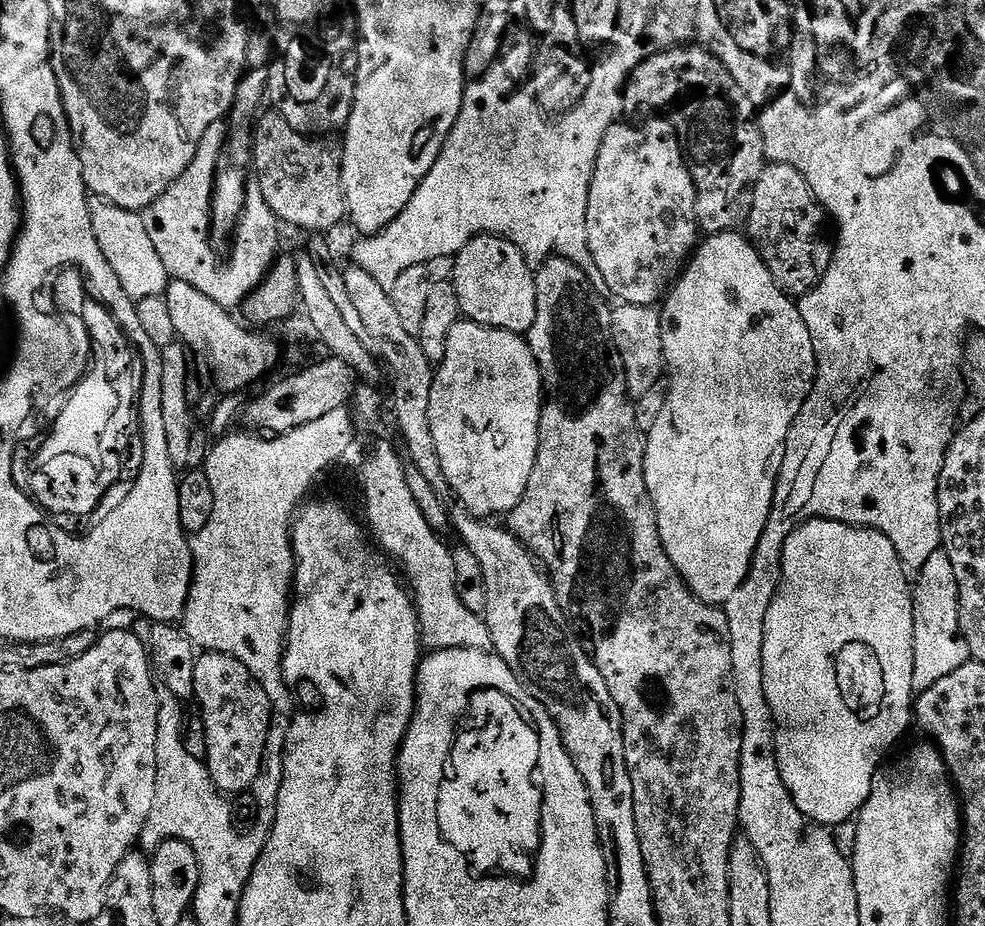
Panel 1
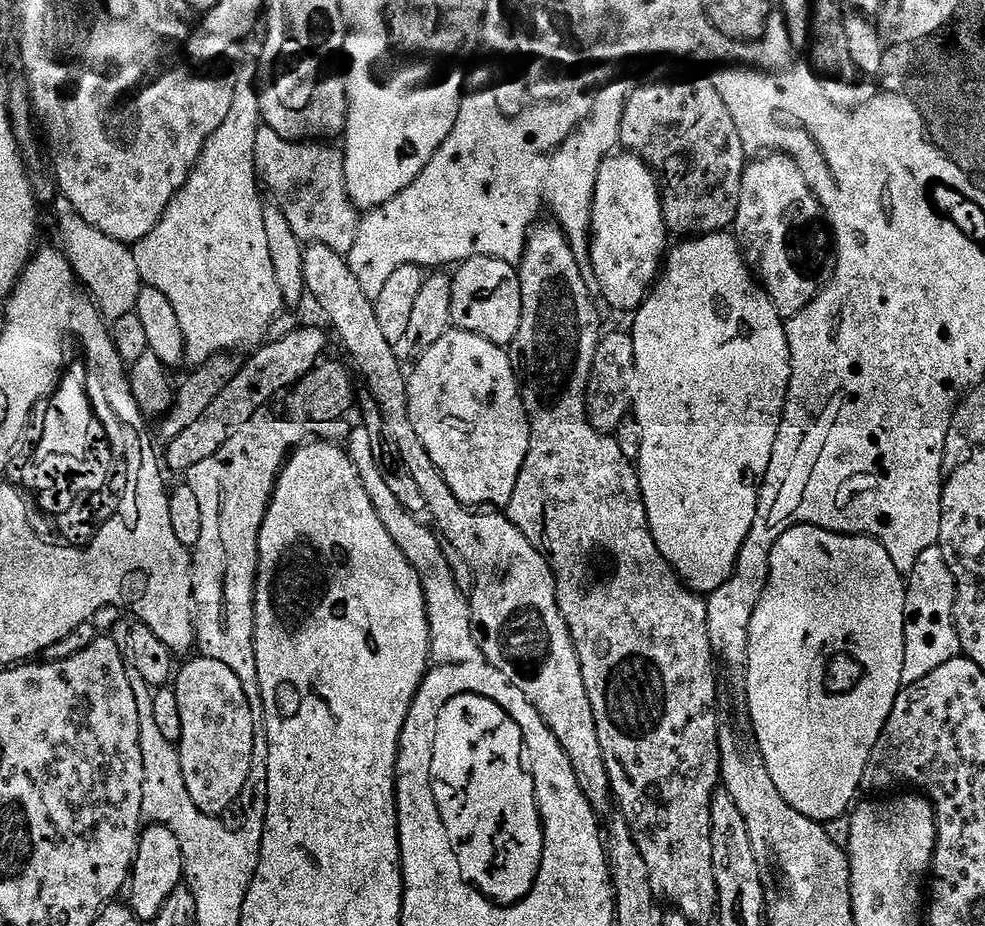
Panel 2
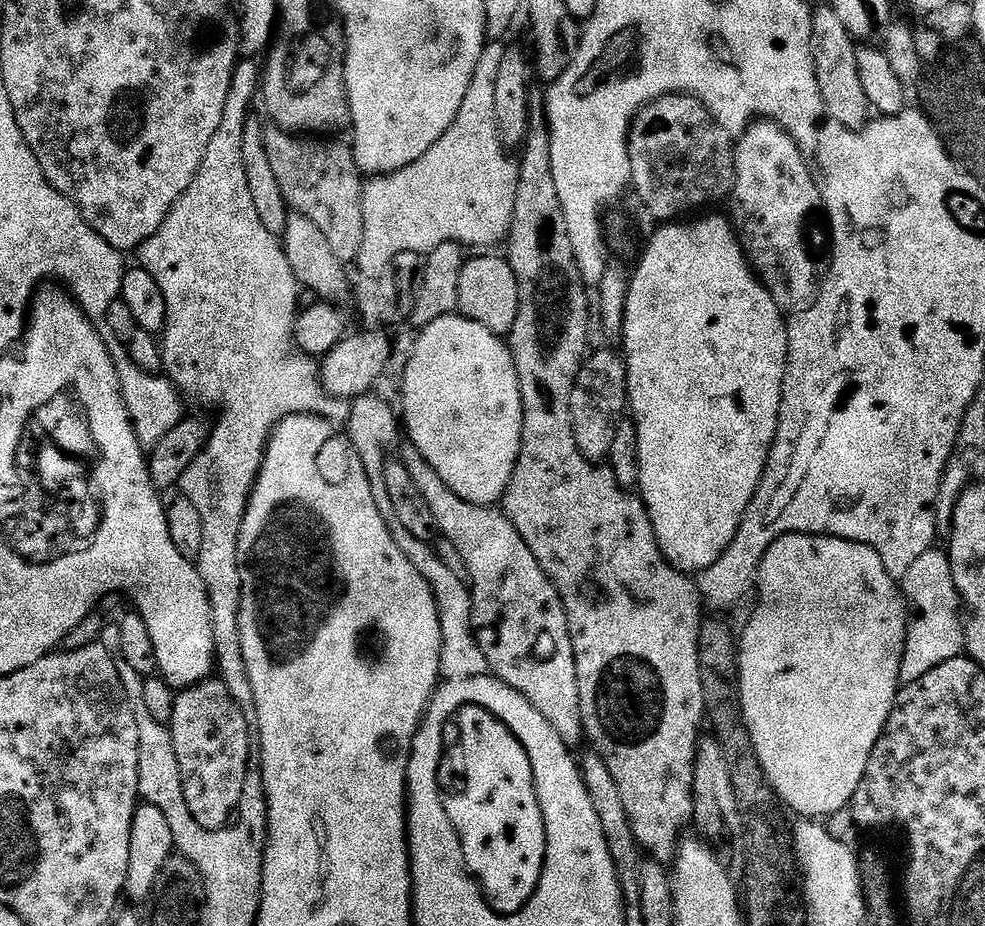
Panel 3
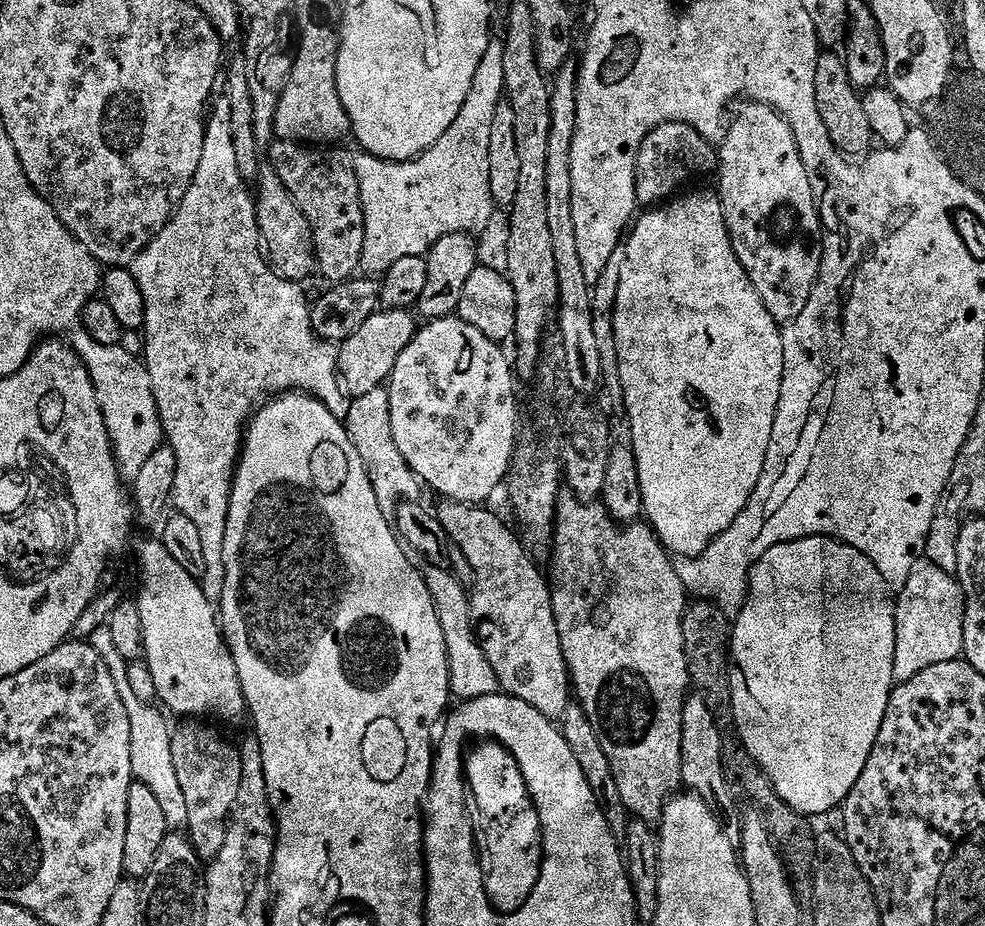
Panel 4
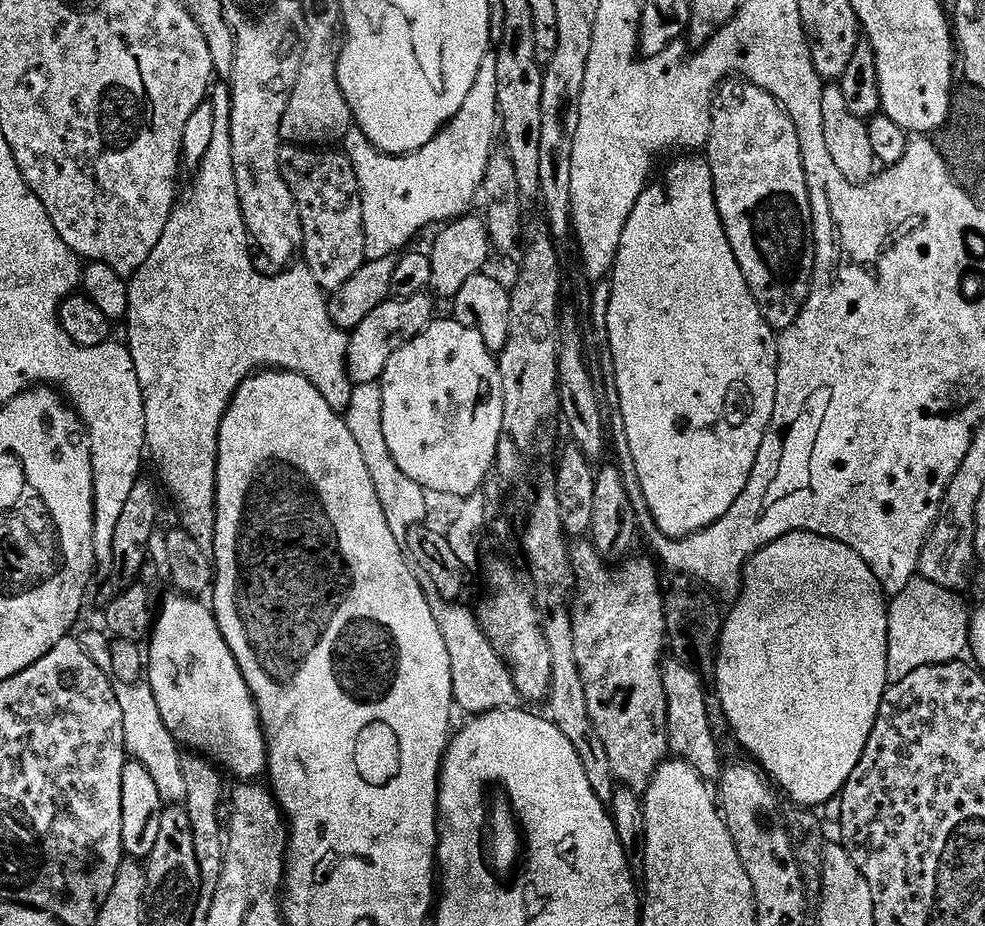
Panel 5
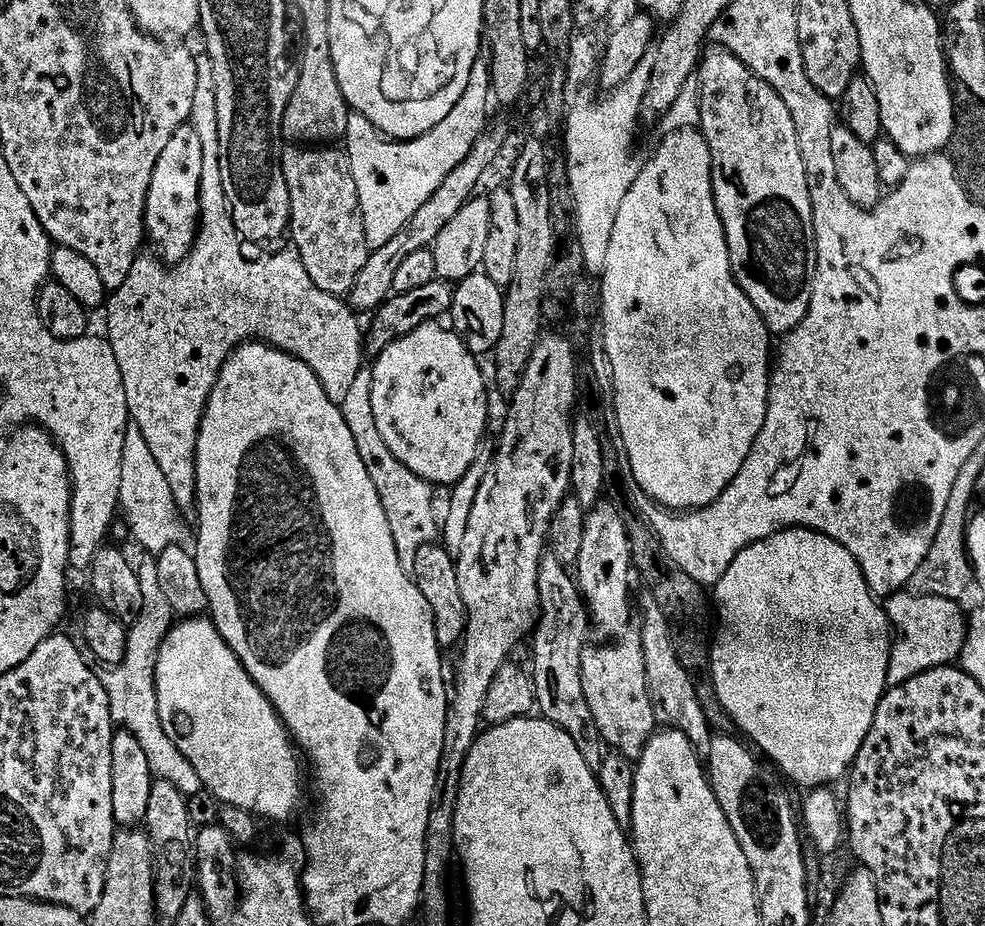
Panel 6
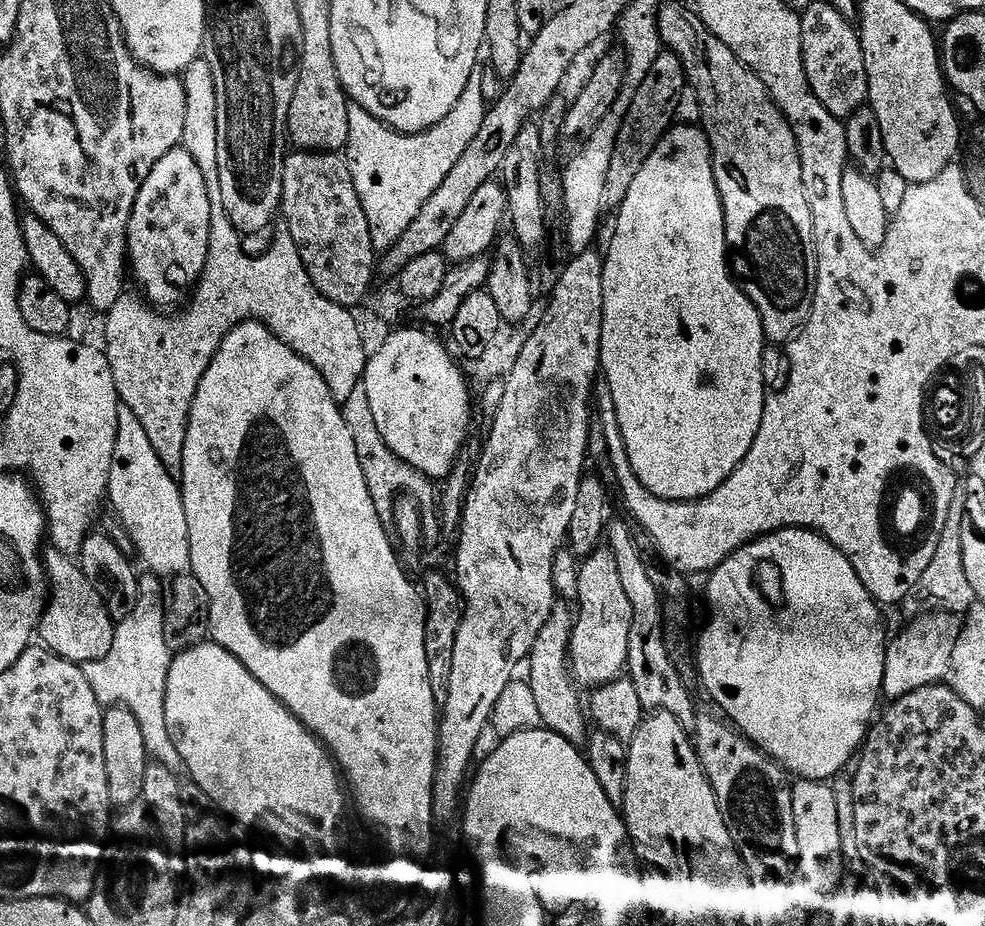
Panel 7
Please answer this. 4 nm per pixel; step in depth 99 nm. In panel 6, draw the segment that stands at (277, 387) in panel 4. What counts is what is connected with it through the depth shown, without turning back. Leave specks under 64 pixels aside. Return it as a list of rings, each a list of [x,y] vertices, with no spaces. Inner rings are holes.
[[[208,54],[204,57],[201,55],[196,61],[199,78],[190,121],[198,138],[202,138],[204,150],[202,227],[196,238],[196,247],[189,252],[187,259],[173,267],[176,268],[173,272],[167,272],[159,259],[137,259],[136,265],[128,272],[126,282],[115,289],[113,296],[116,297],[113,300],[111,297],[107,309],[106,340],[112,345],[122,370],[131,423],[139,428],[142,438],[146,438],[146,446],[150,446],[154,462],[158,462],[162,474],[166,474],[166,482],[170,482],[170,490],[174,493],[174,502],[178,502],[184,514],[192,514],[196,510],[196,447],[200,423],[224,363],[240,345],[263,342],[306,362],[306,366],[318,374],[318,382],[322,382],[326,394],[335,404],[346,402],[346,394],[352,388],[354,378],[358,378],[365,367],[364,348],[366,352],[366,336],[360,333],[361,317],[341,297],[326,294],[326,290],[318,290],[318,286],[314,286],[294,246],[288,246],[285,252],[278,253],[265,264],[251,264],[244,257],[222,186],[220,139],[216,136],[218,94],[212,66],[213,57]]]

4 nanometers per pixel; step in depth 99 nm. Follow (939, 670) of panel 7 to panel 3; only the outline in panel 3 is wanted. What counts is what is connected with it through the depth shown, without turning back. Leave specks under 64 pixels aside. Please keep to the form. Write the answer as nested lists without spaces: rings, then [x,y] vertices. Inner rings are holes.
[[[936,546],[928,548],[926,554],[922,554],[922,558],[918,558],[914,562],[914,566],[910,566],[910,570],[906,570],[906,574],[902,578],[902,591],[910,605],[911,612],[908,622],[908,637],[904,643],[904,668],[908,670],[910,668],[920,668],[916,670],[937,668],[948,660],[955,660],[962,652],[965,625],[962,623],[960,592],[954,586],[952,567],[948,561],[947,551],[939,552],[938,549],[939,547]]]

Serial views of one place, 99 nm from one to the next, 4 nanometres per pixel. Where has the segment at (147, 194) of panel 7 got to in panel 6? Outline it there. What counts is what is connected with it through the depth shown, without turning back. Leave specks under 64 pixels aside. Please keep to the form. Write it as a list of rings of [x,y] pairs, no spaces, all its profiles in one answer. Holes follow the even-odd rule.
[[[185,126],[176,131],[174,138],[170,138],[162,158],[158,160],[158,166],[154,168],[144,211],[144,226],[147,239],[160,247],[159,255],[165,261],[185,260],[196,247],[196,238],[202,227],[203,157],[202,138],[198,138],[191,126]]]

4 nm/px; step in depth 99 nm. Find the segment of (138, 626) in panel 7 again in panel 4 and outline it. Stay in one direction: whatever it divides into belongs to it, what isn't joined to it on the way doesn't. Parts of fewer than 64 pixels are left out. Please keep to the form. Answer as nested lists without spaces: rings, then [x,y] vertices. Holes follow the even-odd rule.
[[[119,675],[116,680],[119,693],[122,694],[122,702],[126,702],[126,714],[130,714],[133,775],[139,783],[147,786],[147,789],[154,794],[154,798],[158,799],[158,803],[162,806],[162,814],[166,814],[169,825],[176,830],[183,829],[188,823],[188,811],[186,794],[182,794],[182,786],[179,784],[178,773],[174,767],[173,729],[171,727],[168,729],[168,724],[164,721],[165,713],[159,707],[142,702],[142,698],[138,698],[130,688],[127,675]]]

